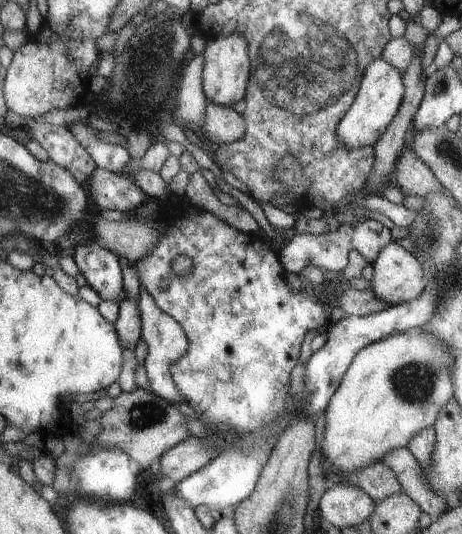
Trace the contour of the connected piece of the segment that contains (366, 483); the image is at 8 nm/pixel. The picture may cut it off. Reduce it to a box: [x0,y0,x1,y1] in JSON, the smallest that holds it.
[319,452,402,503]

